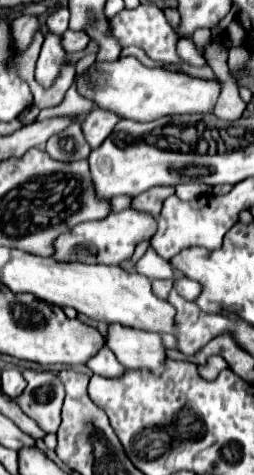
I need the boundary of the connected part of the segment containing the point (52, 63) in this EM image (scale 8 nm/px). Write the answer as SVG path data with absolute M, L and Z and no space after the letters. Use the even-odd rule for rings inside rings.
M46 34L46 40L42 44L42 52L36 64L36 82L48 88L52 80L58 76L62 64L64 64L64 48L62 48L62 36L60 34Z

